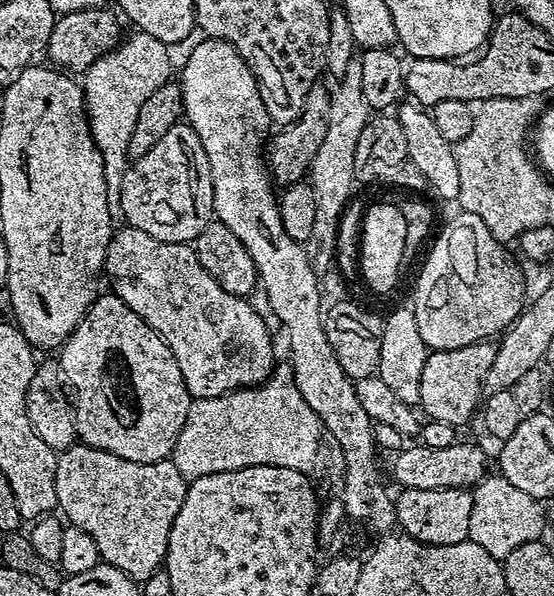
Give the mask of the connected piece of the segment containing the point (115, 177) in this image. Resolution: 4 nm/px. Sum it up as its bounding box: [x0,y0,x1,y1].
[80,33,171,205]

